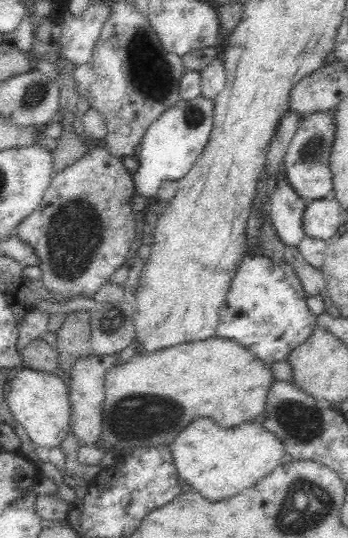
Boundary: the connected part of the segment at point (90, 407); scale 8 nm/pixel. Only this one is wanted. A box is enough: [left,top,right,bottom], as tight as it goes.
[69,354,117,448]

